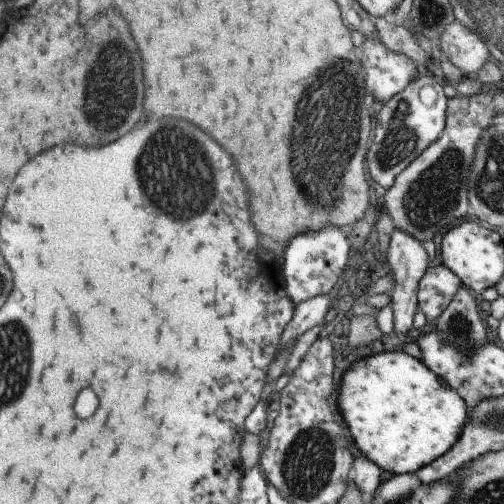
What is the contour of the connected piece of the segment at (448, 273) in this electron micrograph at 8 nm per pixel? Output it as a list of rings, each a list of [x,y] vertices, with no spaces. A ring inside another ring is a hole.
[[[446,265],[428,268],[417,290],[419,307],[427,321],[436,320],[444,312],[462,285],[461,280]]]

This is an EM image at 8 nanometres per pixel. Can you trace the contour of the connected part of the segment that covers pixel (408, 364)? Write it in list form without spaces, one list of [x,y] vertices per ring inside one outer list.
[[[383,351],[351,363],[343,374],[337,403],[348,423],[352,440],[368,460],[374,461],[385,476],[414,473],[439,459],[459,439],[466,424],[468,406],[445,380],[436,376],[420,359],[404,351]]]

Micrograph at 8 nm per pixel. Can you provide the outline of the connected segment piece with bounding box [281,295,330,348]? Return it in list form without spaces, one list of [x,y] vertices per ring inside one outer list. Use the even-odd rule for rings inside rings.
[[[318,295],[304,302],[298,303],[296,306],[296,316],[294,320],[287,326],[284,333],[281,348],[292,344],[299,336],[302,336],[306,330],[310,330],[313,326],[322,325],[326,322],[326,313],[330,309],[328,295]]]

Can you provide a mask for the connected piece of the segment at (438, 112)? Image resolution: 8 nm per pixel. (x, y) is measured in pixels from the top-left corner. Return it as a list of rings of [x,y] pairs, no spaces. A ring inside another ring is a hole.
[[[427,72],[426,76],[416,77],[404,87],[404,90],[397,92],[383,104],[379,114],[377,114],[374,140],[372,140],[372,145],[368,149],[366,158],[369,174],[372,180],[377,182],[377,190],[389,189],[412,160],[440,138],[446,124],[447,99],[442,84],[438,82],[434,75]]]

